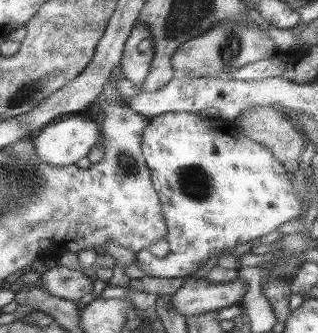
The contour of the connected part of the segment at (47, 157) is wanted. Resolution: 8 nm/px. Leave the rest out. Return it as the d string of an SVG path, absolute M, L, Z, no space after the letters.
M67 115L57 123L45 126L34 139L36 159L60 167L82 159L100 139L97 123L85 121L83 115Z

